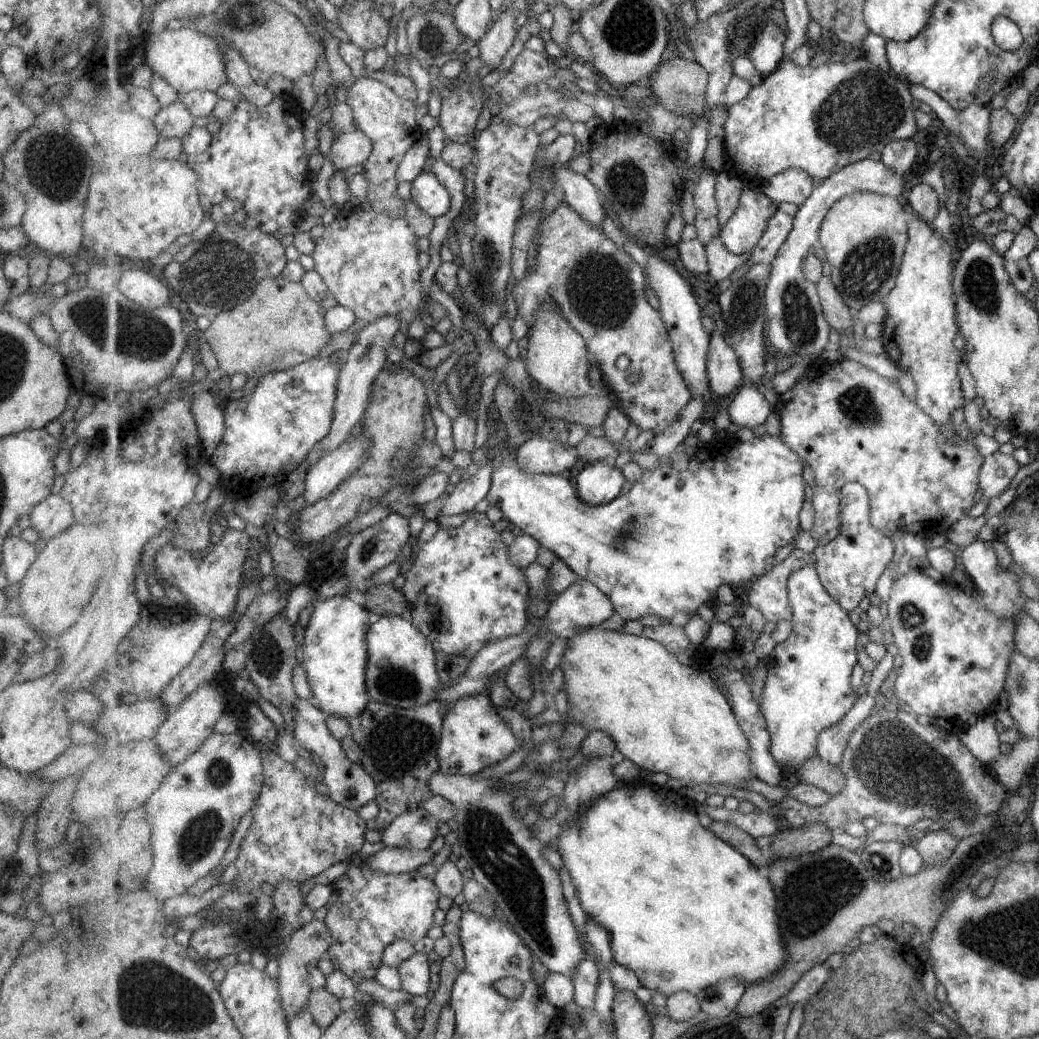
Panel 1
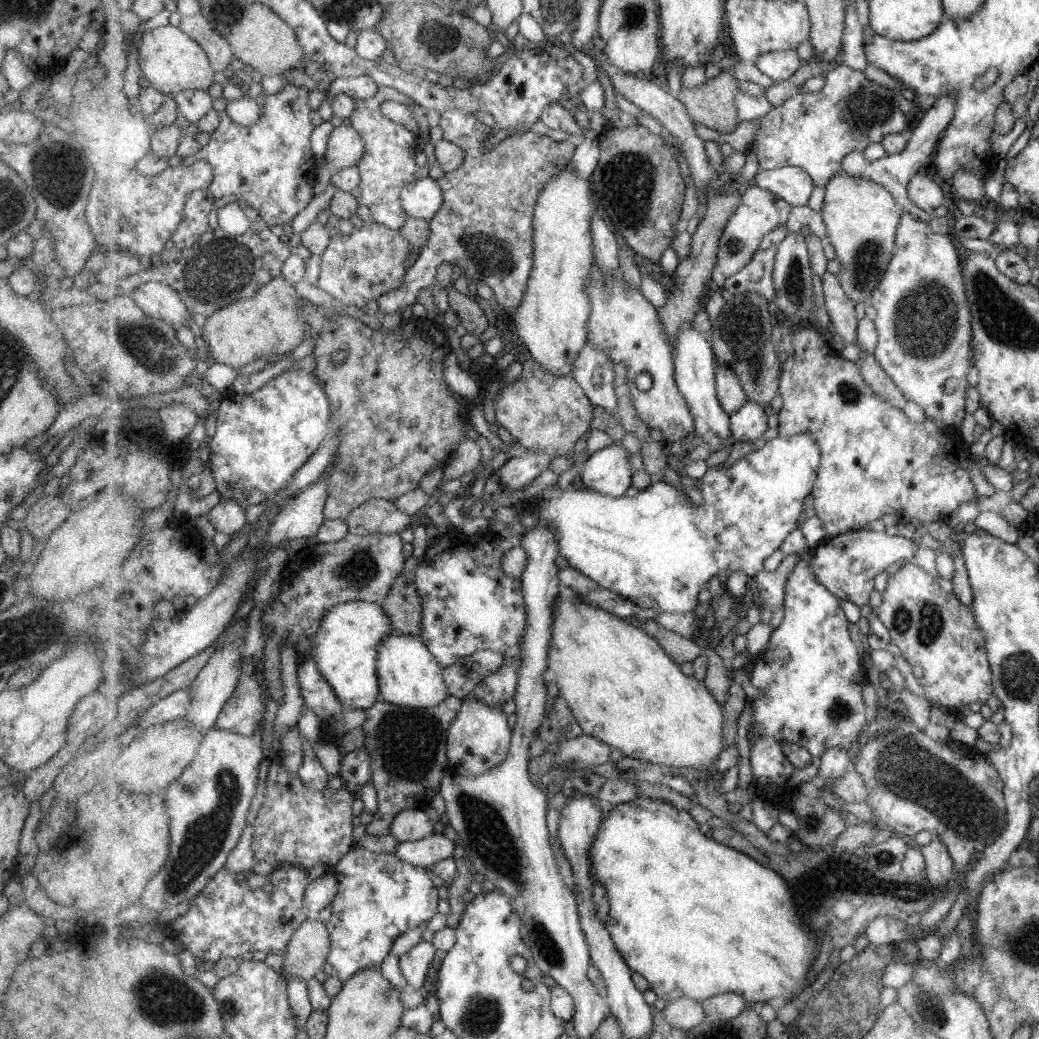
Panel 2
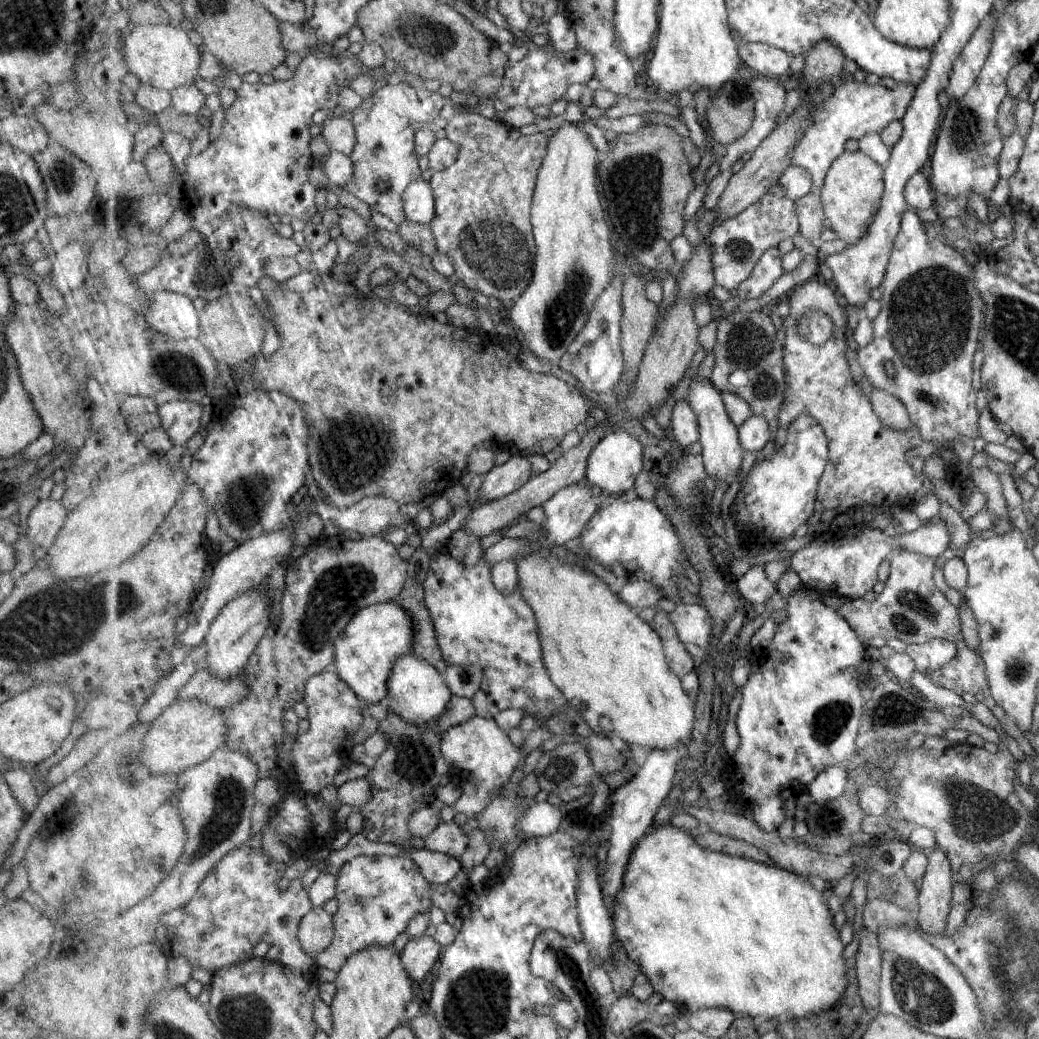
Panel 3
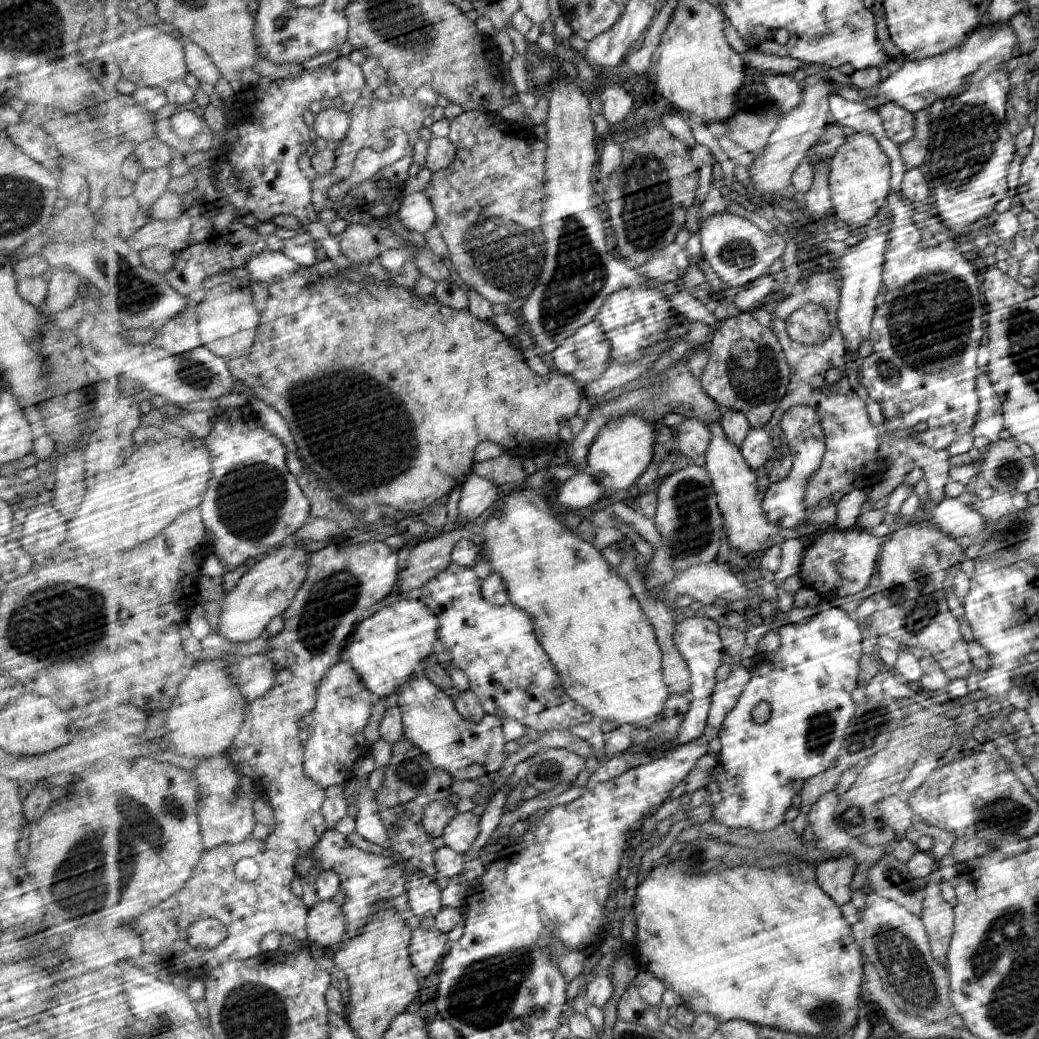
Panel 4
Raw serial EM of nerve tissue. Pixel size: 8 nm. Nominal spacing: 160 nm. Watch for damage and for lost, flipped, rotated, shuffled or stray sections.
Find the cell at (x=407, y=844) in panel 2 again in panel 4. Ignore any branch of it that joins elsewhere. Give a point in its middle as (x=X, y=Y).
(x=462, y=833)

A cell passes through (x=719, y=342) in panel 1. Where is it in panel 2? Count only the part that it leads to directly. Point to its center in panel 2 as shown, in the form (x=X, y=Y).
(x=732, y=394)

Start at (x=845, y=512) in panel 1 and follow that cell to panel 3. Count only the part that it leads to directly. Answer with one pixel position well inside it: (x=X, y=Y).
(x=845, y=562)

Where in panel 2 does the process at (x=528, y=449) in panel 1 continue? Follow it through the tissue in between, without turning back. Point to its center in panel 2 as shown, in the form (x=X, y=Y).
(x=519, y=473)

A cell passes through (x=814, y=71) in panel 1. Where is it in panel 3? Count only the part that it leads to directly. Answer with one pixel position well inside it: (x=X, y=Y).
(x=856, y=109)

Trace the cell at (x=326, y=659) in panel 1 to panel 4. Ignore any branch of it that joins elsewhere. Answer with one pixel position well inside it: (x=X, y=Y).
(x=386, y=650)

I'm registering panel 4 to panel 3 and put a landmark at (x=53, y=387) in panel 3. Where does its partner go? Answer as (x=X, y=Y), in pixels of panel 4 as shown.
(x=53, y=387)

